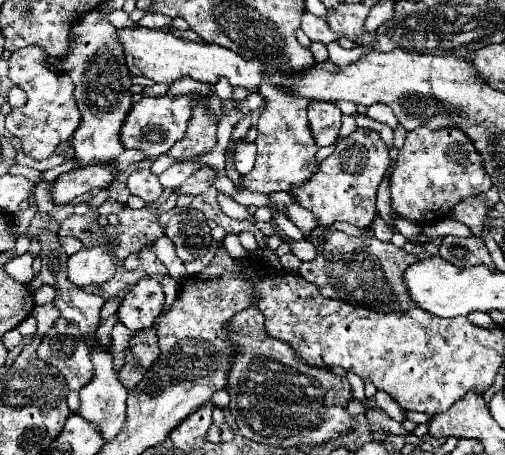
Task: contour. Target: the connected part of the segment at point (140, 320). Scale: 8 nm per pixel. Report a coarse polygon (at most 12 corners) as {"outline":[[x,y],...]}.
{"outline":[[146,276],[122,298],[116,314],[134,332],[162,312],[160,282]]}

